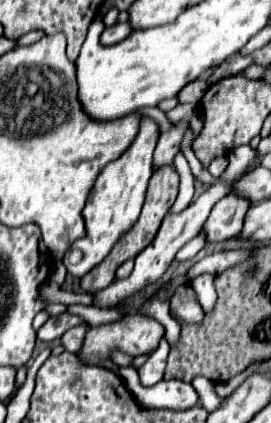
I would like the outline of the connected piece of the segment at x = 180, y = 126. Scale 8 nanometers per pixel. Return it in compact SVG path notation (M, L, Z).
M181 120L181 122L173 122L167 132L161 132L157 148L155 148L155 156L153 156L155 168L173 162L173 156L179 152L179 146L181 146L181 140L183 140L187 128L189 128L189 122Z

